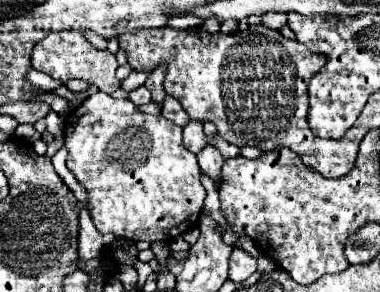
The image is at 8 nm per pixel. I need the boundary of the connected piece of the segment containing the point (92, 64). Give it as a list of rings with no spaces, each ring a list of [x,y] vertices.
[[[74,30],[72,32],[52,32],[46,38],[42,38],[34,46],[32,68],[60,80],[62,84],[66,84],[72,78],[78,78],[88,84],[94,84],[100,92],[106,92],[106,94],[112,94],[120,88],[120,80],[116,78],[116,68],[118,68],[116,56],[108,48],[104,50],[94,48],[80,32],[74,32]]]

